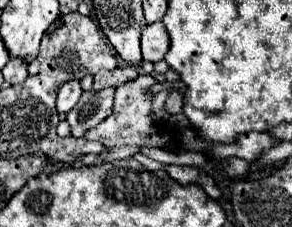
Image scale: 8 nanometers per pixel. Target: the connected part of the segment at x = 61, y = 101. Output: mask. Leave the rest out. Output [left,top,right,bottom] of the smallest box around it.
[56,79,82,115]

